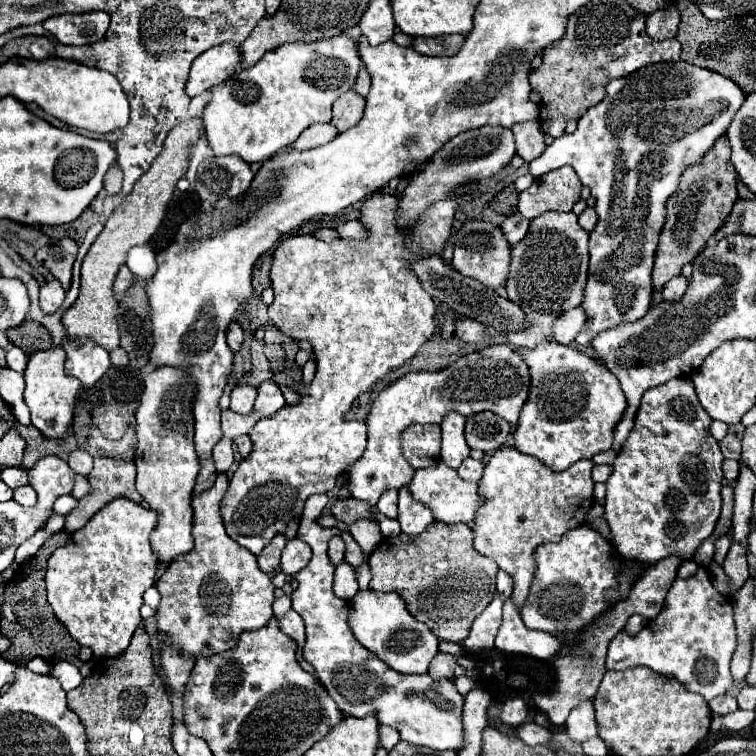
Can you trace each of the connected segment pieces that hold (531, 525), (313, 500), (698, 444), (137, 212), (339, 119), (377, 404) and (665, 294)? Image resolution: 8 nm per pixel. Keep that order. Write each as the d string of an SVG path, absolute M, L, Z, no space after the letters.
M508 446L498 448L488 460L484 468L484 476L480 478L480 494L484 496L484 502L474 520L474 548L480 554L492 558L500 570L506 570L506 574L512 576L514 592L510 600L514 600L514 606L518 610L524 606L534 576L534 548L542 542L560 540L566 530L572 530L586 520L586 514L594 502L592 498L594 482L590 476L592 466L594 466L592 460L578 460L564 472L552 472L550 468L542 466L540 460L526 456L516 448L508 448Z
M314 494L314 496L310 496L310 500L306 500L306 508L304 508L304 514L302 514L302 520L300 520L300 528L298 528L298 538L306 540L306 542L310 544L310 548L312 548L312 560L308 562L308 566L306 566L302 572L296 574L298 588L292 592L292 608L302 616L304 624L306 624L306 644L304 644L304 648L302 648L302 658L304 658L306 662L312 664L312 668L316 670L316 676L318 676L320 682L324 684L326 692L334 698L334 702L338 704L338 708L342 710L342 714L346 714L346 716L354 716L354 718L376 716L380 724L388 724L388 726L396 728L398 734L400 734L400 738L402 738L404 742L408 742L408 744L414 744L414 746L426 746L426 748L432 748L432 750L460 750L460 748L464 746L464 734L462 734L462 704L464 704L464 696L458 694L456 686L450 684L448 680L434 680L434 678L430 678L428 674L410 674L410 676L408 676L408 674L400 674L400 672L392 670L392 668L386 666L376 654L372 654L370 650L366 650L366 648L354 638L354 634L350 632L350 628L348 628L348 600L340 600L340 598L334 594L334 590L332 590L332 586L334 586L334 570L336 570L336 566L334 566L334 564L330 562L330 558L328 558L328 540L332 538L332 532L338 532L338 530L324 528L324 526L320 526L320 524L316 524L316 518L322 514L322 510L326 508L326 504L328 504L326 494Z
M674 378L662 386L654 386L650 388L644 398L642 398L642 404L638 408L638 414L636 414L636 424L634 424L634 430L630 432L628 440L624 442L622 446L622 452L616 456L614 460L614 470L606 482L606 504L604 504L604 510L606 510L606 522L610 526L610 532L612 532L612 542L614 546L618 548L618 552L624 556L624 558L636 558L640 562L644 562L646 566L652 566L656 564L658 560L666 558L666 556L680 556L684 560L688 558L694 558L696 554L696 548L714 532L714 526L716 526L716 520L720 516L720 488L722 488L722 452L718 448L718 442L710 436L708 432L708 426L710 426L712 418L706 416L706 410L700 406L698 398L696 398L696 392L694 392L694 384L692 380L688 378Z
M200 118L184 120L182 124L178 124L178 128L170 130L168 138L164 140L164 148L158 154L158 160L154 160L154 164L150 166L150 172L146 172L146 176L142 176L142 180L134 184L134 192L130 192L130 196L126 196L126 200L122 200L122 204L114 208L114 212L108 216L104 230L98 234L98 238L94 240L94 244L90 246L82 262L78 300L66 310L62 318L62 324L68 328L68 336L80 338L80 340L92 338L108 352L118 346L120 330L116 324L118 302L114 300L114 292L112 292L114 276L118 268L126 262L126 252L136 244L146 244L152 238L152 234L158 230L164 218L166 206L172 198L174 186L188 168L188 162L186 162L188 146L196 142L202 132L204 128Z
M354 90L342 94L342 96L334 102L334 106L332 106L332 110L334 110L332 124L334 124L340 132L344 132L344 130L356 126L356 124L360 122L362 114L364 114L364 104L366 104L366 102L364 102L364 96L360 96L360 94L354 92Z
M506 344L486 346L484 350L472 352L456 360L438 372L412 372L402 376L398 382L384 388L372 404L366 418L368 424L368 446L364 456L348 468L350 492L354 498L368 504L376 504L380 494L388 488L402 488L412 480L414 468L406 462L400 448L400 434L406 426L418 424L440 424L446 412L460 412L470 416L482 410L490 410L512 426L518 422L522 404L528 398L530 374L524 360Z
M680 274L680 276L674 276L674 278L662 288L660 296L662 296L662 300L674 302L674 300L680 300L680 298L682 298L682 294L686 292L686 288L688 288L688 280Z

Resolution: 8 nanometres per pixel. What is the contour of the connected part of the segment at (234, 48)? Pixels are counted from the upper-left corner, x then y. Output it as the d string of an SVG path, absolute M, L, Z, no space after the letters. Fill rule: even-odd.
M220 44L202 52L202 56L198 56L190 68L190 78L186 84L188 96L202 94L212 86L222 84L240 68L240 64L240 44Z

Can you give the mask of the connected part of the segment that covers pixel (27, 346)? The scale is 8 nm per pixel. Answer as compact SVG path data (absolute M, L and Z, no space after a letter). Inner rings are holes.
M24 320L20 326L6 330L6 336L14 346L22 348L26 356L30 356L36 350L48 350L52 346L52 338L48 330L32 320Z

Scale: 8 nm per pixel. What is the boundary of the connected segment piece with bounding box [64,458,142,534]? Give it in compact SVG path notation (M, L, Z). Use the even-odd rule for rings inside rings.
M96 458L94 460L94 470L92 470L92 474L88 476L88 482L90 482L90 494L88 496L84 496L84 498L80 498L78 500L78 506L66 516L66 532L68 534L74 534L76 530L80 530L80 528L84 528L86 526L86 522L102 508L102 506L106 506L108 502L112 502L114 498L128 498L128 500L132 500L132 502L142 502L142 496L136 492L136 488L134 488L134 480L136 480L136 466L134 466L134 462L126 462L126 460L116 460L116 458Z

